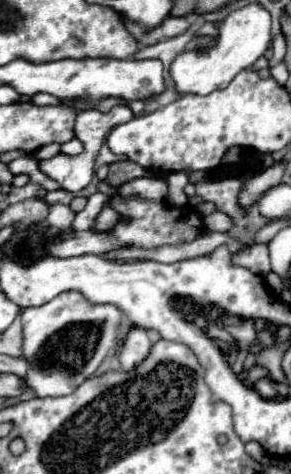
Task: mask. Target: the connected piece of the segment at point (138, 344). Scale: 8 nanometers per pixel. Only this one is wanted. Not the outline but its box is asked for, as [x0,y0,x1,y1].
[117,326,151,372]

